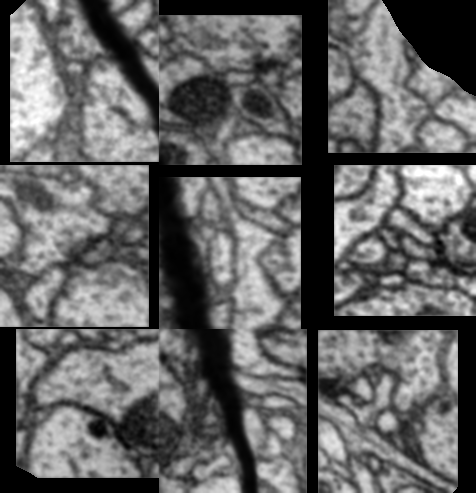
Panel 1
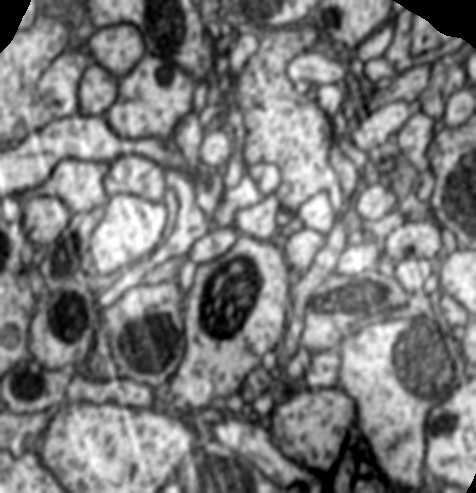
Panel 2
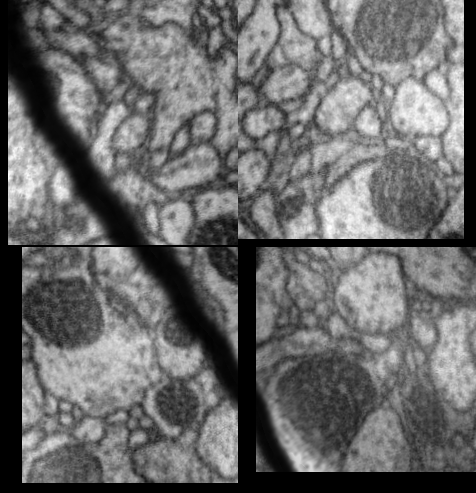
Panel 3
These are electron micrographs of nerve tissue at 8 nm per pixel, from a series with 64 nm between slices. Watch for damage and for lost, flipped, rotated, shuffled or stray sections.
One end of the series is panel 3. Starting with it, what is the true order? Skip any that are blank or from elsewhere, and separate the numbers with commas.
3, 2, 1

